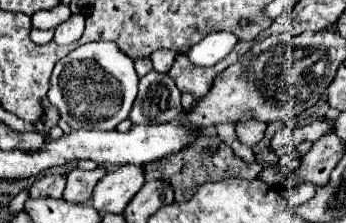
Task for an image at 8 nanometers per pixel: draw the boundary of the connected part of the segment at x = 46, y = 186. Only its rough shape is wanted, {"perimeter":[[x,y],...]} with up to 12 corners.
{"perimeter":[[46,175],[30,185],[32,197],[62,197],[64,175]]}

